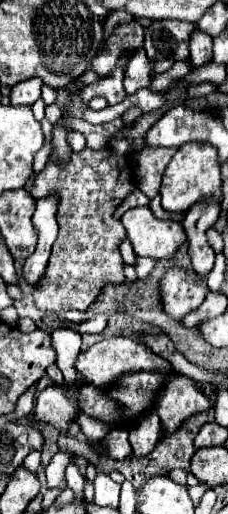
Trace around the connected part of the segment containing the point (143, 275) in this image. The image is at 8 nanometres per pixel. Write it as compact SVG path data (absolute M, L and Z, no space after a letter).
M138 256L136 260L138 260L138 264L136 264L138 278L144 282L144 280L150 278L150 274L152 274L152 270L154 270L154 266L156 266L156 260L154 260L154 258L142 258L142 256Z

